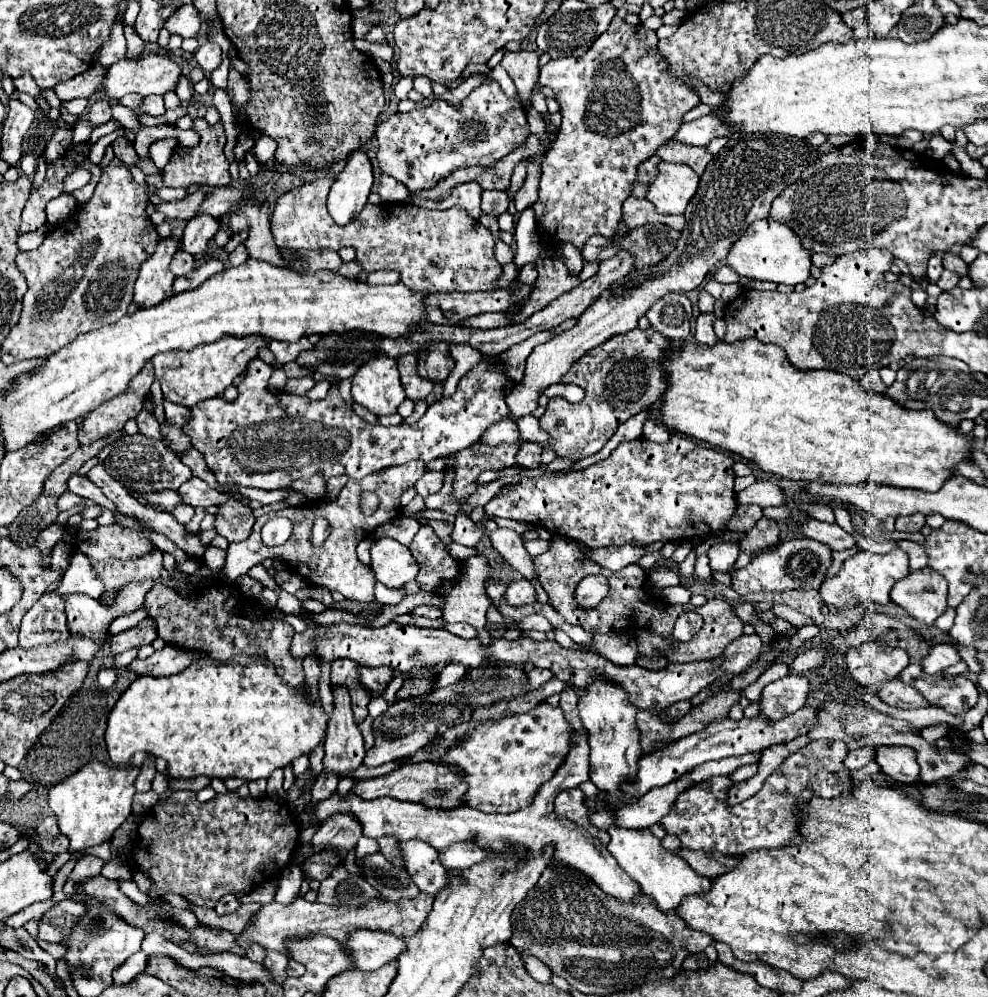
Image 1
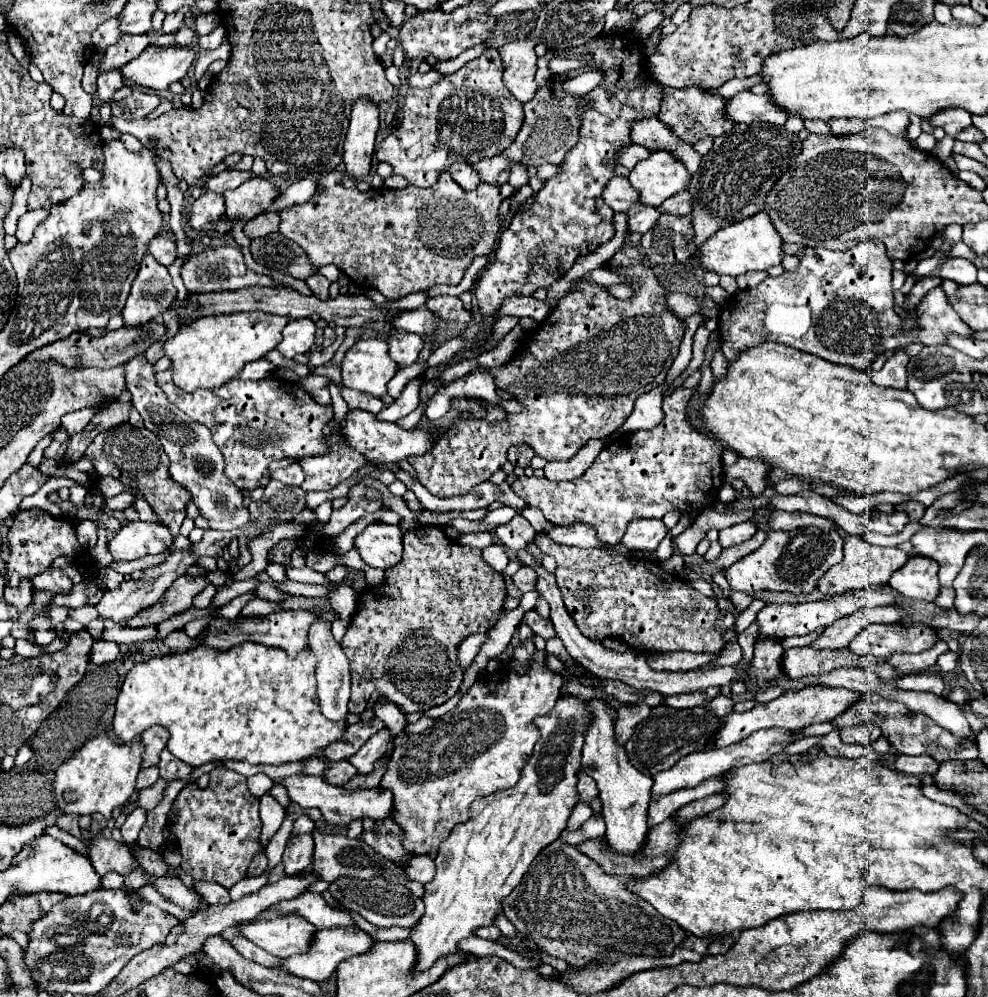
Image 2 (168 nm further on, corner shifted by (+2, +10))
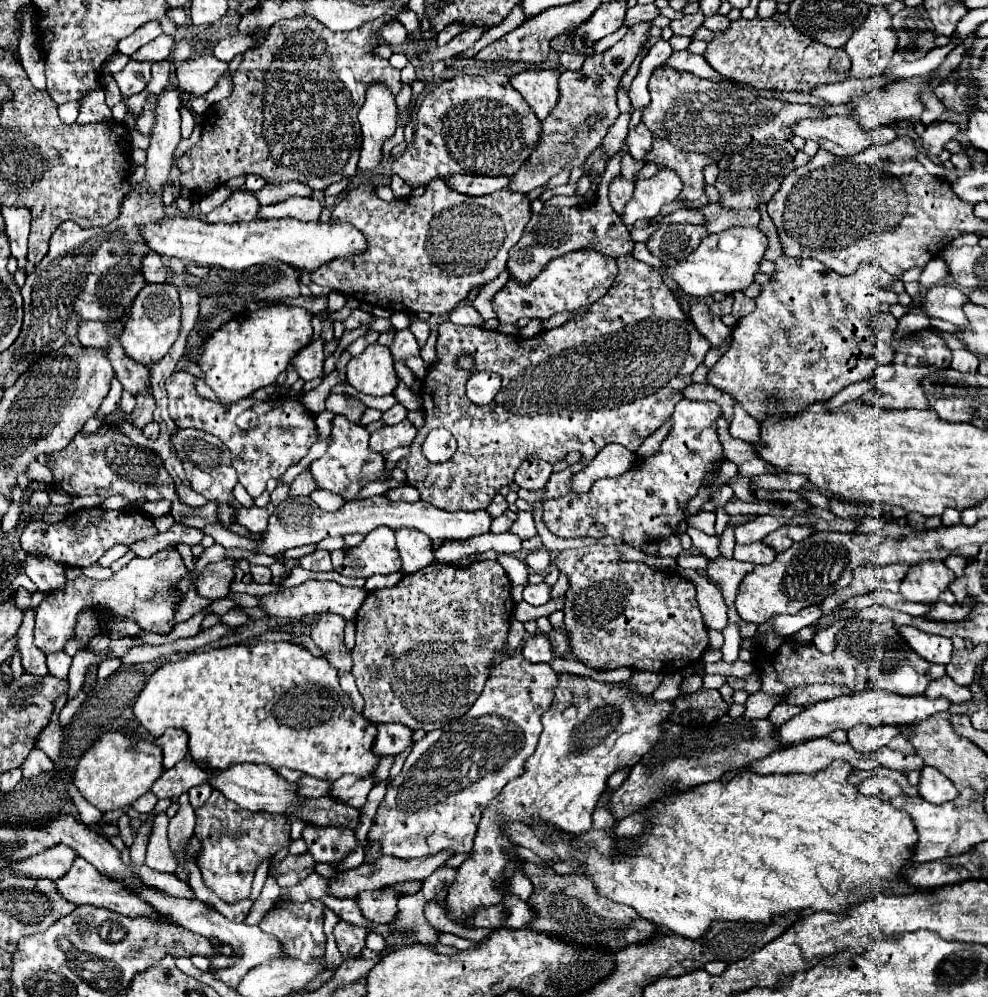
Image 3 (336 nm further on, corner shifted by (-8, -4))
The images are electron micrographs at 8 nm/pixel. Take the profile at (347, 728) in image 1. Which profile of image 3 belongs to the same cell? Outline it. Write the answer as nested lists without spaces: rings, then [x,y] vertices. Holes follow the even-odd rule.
[[[322,613],[316,623],[314,623],[314,629],[310,633],[312,641],[328,653],[328,661],[332,667],[338,669],[338,673],[346,673],[352,669],[352,657],[350,657],[350,651],[346,651],[344,647],[344,625],[346,621],[342,619],[342,615],[336,615],[336,613]]]

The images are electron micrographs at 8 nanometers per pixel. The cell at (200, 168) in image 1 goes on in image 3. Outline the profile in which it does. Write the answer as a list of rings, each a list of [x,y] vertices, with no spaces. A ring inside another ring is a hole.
[[[310,17],[274,23],[268,29],[264,45],[244,53],[242,63],[234,71],[236,85],[232,95],[210,105],[206,111],[202,137],[188,151],[194,169],[180,175],[180,185],[188,187],[194,195],[206,195],[234,177],[254,173],[266,179],[266,183],[296,179],[310,185],[314,191],[324,191],[346,175],[354,175],[362,147],[358,111],[364,103],[366,89],[374,81],[384,81],[394,95],[402,89],[400,71],[394,69],[388,59],[380,59],[372,53],[378,45],[378,37],[374,37],[376,25],[378,23],[368,23],[366,27],[338,33]]]

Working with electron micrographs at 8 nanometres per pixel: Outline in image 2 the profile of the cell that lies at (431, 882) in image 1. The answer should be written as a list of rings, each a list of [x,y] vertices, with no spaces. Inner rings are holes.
[[[394,821],[376,823],[376,827],[370,833],[360,835],[362,841],[366,841],[376,853],[392,859],[392,861],[410,861],[412,855],[404,851],[404,833],[400,833],[400,827]]]

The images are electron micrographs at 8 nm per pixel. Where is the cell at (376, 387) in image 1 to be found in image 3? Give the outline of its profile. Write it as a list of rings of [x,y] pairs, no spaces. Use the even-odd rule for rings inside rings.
[[[372,343],[358,357],[352,357],[346,365],[346,379],[360,393],[390,395],[398,385],[398,377],[388,347]]]

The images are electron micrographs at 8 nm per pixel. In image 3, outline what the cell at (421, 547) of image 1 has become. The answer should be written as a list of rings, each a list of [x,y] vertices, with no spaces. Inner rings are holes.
[[[434,561],[428,567],[412,573],[412,575],[404,575],[400,579],[400,583],[390,587],[390,589],[378,589],[378,591],[368,593],[366,601],[362,603],[362,607],[356,615],[356,647],[352,651],[352,663],[354,663],[352,675],[356,677],[358,691],[364,697],[364,711],[362,711],[364,717],[370,719],[374,725],[378,725],[378,723],[402,723],[410,729],[424,729],[424,731],[442,729],[446,723],[462,717],[474,705],[478,695],[482,693],[484,683],[486,683],[488,673],[490,673],[490,665],[494,663],[494,657],[508,643],[508,623],[512,617],[512,609],[514,609],[514,601],[510,597],[510,579],[506,577],[500,563],[496,563],[496,561],[478,561],[468,569],[458,569],[454,565]]]

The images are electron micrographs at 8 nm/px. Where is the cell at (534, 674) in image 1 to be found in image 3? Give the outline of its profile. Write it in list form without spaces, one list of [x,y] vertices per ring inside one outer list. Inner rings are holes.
[[[536,633],[534,637],[530,637],[530,639],[524,643],[522,655],[524,655],[526,659],[530,659],[532,663],[552,663],[552,659],[554,659],[550,641],[548,641],[548,637],[542,635],[542,633]]]

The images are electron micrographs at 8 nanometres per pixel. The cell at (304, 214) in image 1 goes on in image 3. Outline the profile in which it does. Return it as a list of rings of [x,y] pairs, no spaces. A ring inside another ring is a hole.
[[[434,179],[428,183],[424,195],[394,199],[388,203],[382,201],[376,195],[376,187],[366,181],[346,191],[342,201],[332,211],[332,221],[350,221],[366,235],[366,253],[356,255],[352,261],[336,259],[322,265],[312,273],[312,281],[346,297],[354,297],[358,301],[390,311],[426,311],[430,315],[450,313],[470,295],[474,287],[482,287],[494,281],[506,269],[508,251],[522,237],[530,215],[530,199],[526,197],[526,193],[516,193],[508,187],[484,197],[466,197],[462,193],[450,191],[450,187],[442,179]]]

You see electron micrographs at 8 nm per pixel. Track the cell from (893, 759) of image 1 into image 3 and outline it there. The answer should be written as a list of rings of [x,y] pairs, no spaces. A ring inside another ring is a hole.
[[[924,767],[922,769],[918,791],[930,803],[946,803],[946,801],[958,797],[958,789],[954,787],[954,783],[950,779],[946,779],[934,767]]]

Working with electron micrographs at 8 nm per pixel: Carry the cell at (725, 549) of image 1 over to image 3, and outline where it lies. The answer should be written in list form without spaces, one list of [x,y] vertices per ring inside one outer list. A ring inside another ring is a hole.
[[[754,541],[748,545],[736,543],[736,547],[734,547],[734,559],[738,559],[738,561],[766,565],[766,563],[772,563],[774,557],[776,557],[776,553],[772,555],[772,549],[768,545],[764,545],[762,541]]]

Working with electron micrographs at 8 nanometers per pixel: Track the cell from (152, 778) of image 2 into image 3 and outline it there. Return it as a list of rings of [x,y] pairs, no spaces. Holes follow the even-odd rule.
[[[146,793],[146,795],[142,795],[142,799],[136,799],[136,803],[132,805],[132,809],[138,811],[138,813],[150,813],[156,803],[158,803],[156,795],[154,793]]]

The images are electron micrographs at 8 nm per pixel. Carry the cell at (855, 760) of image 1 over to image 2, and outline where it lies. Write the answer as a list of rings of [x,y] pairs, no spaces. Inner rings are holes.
[[[870,723],[854,725],[854,727],[840,731],[840,737],[844,743],[856,743],[856,745],[872,745],[880,735],[882,735],[880,729]]]

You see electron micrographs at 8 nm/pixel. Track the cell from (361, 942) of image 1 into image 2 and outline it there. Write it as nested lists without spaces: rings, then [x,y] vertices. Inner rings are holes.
[[[332,927],[332,929],[322,929],[314,935],[314,943],[312,943],[312,949],[304,955],[292,955],[288,959],[284,959],[284,965],[282,969],[292,973],[292,975],[298,975],[298,977],[304,977],[304,979],[312,979],[312,981],[324,981],[328,979],[336,965],[348,957],[356,957],[356,955],[364,955],[372,949],[372,943],[376,943],[366,931],[358,929],[358,927]]]

